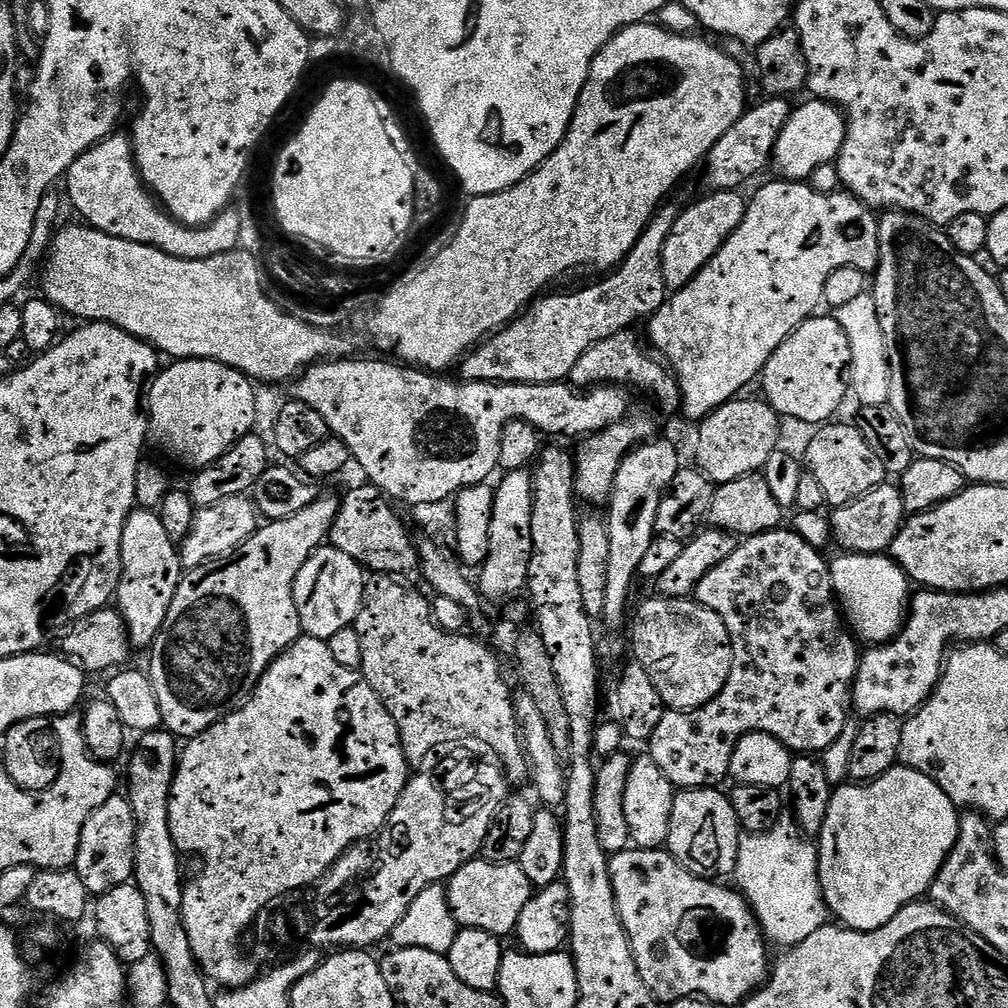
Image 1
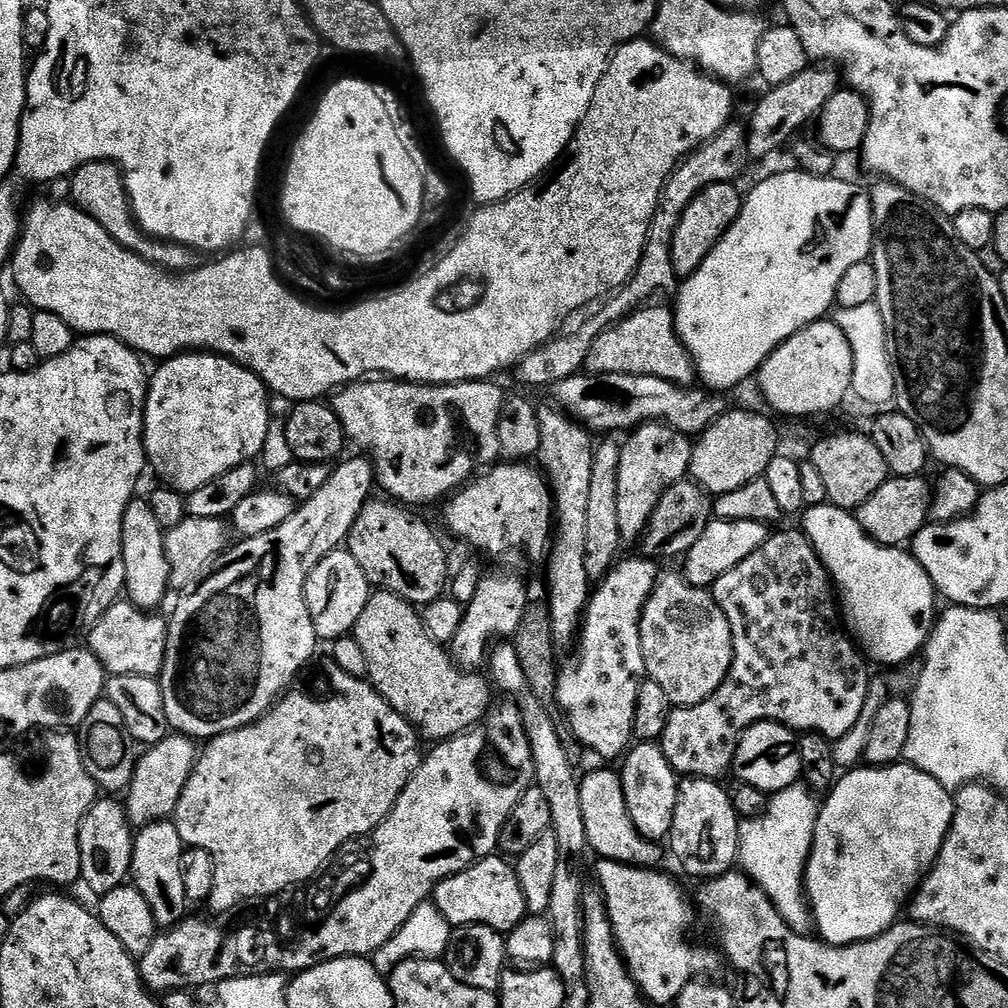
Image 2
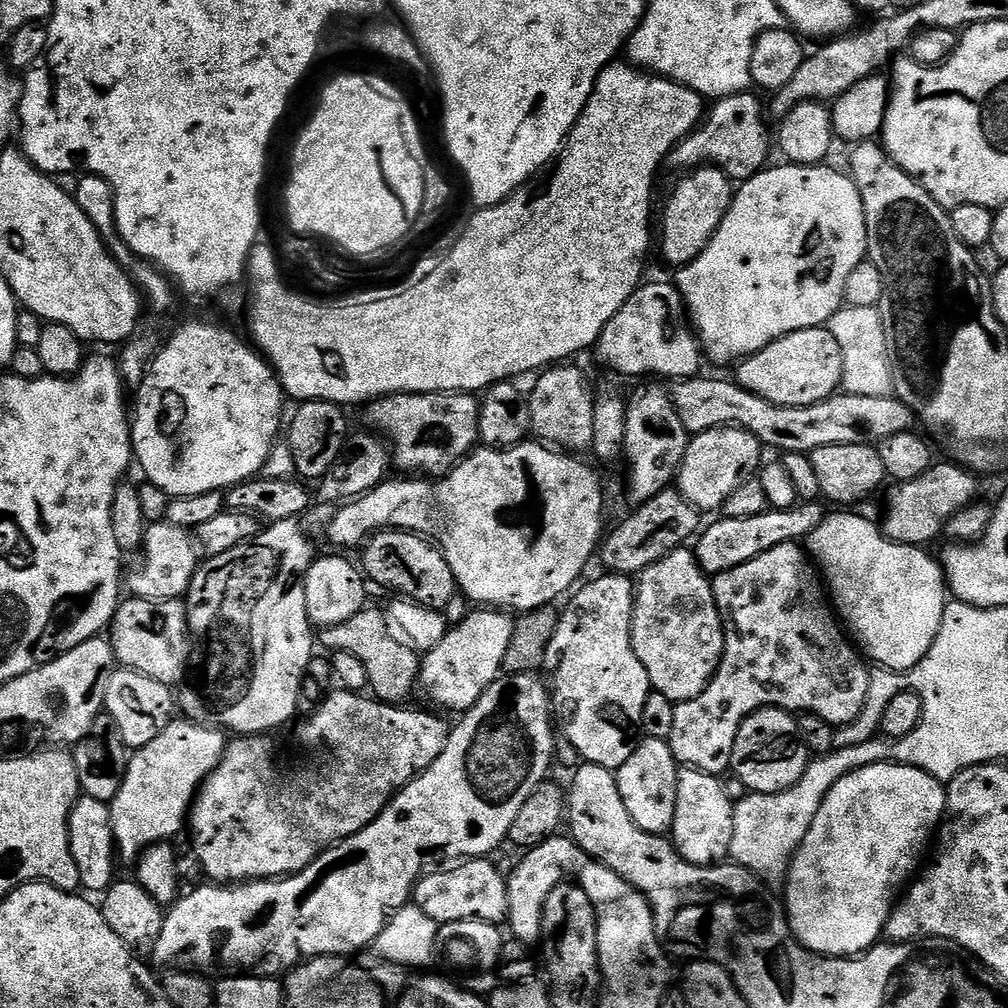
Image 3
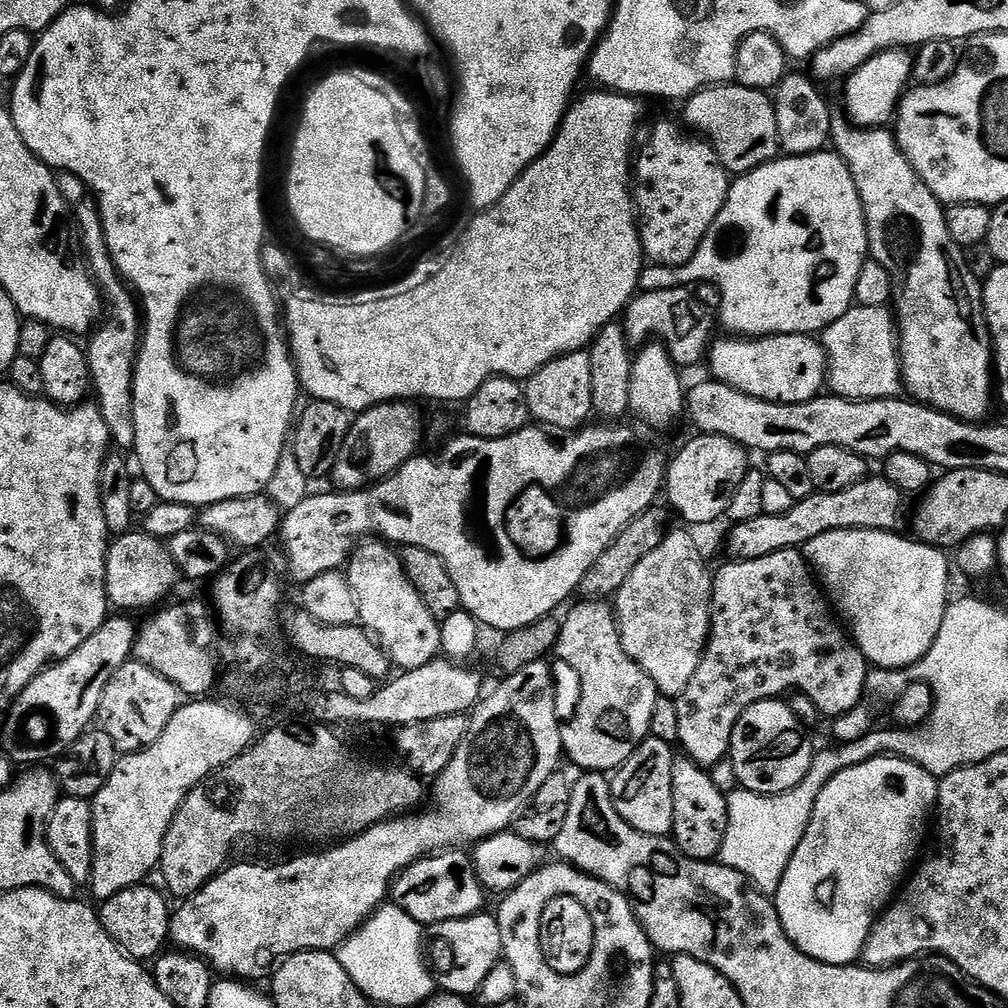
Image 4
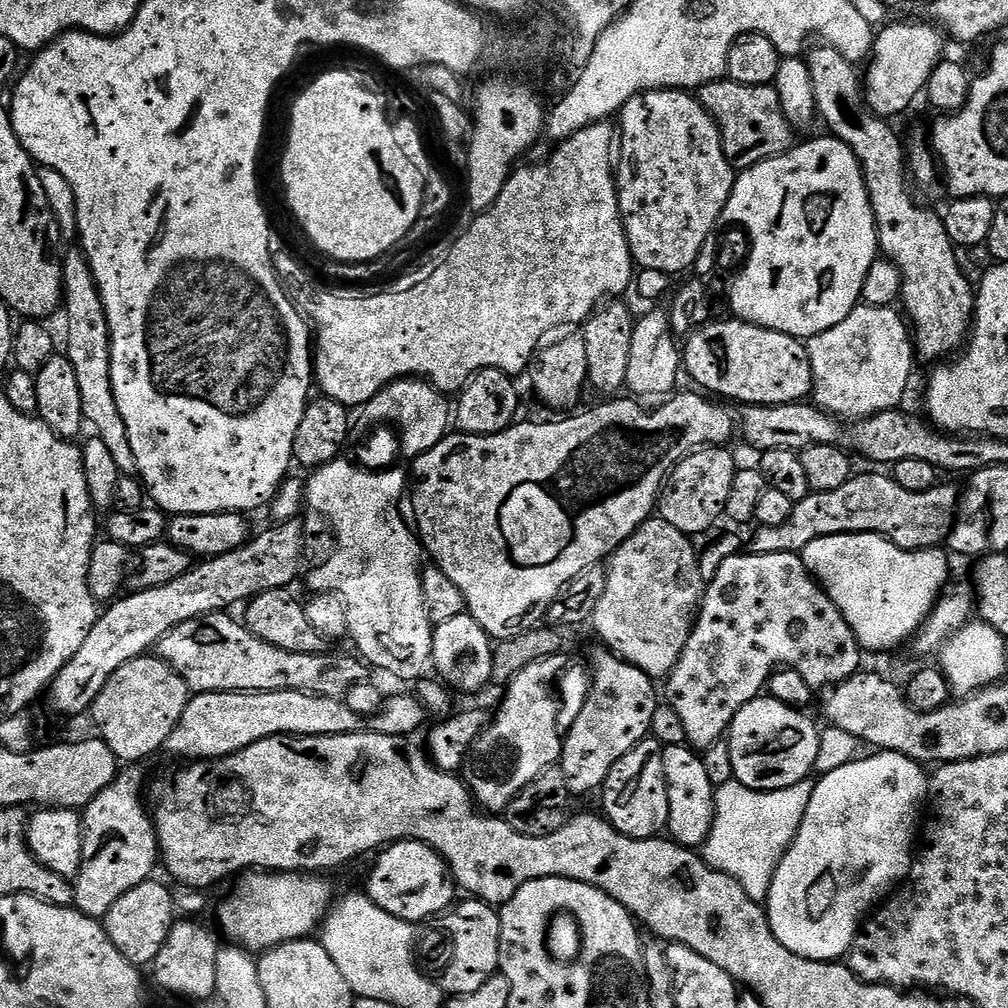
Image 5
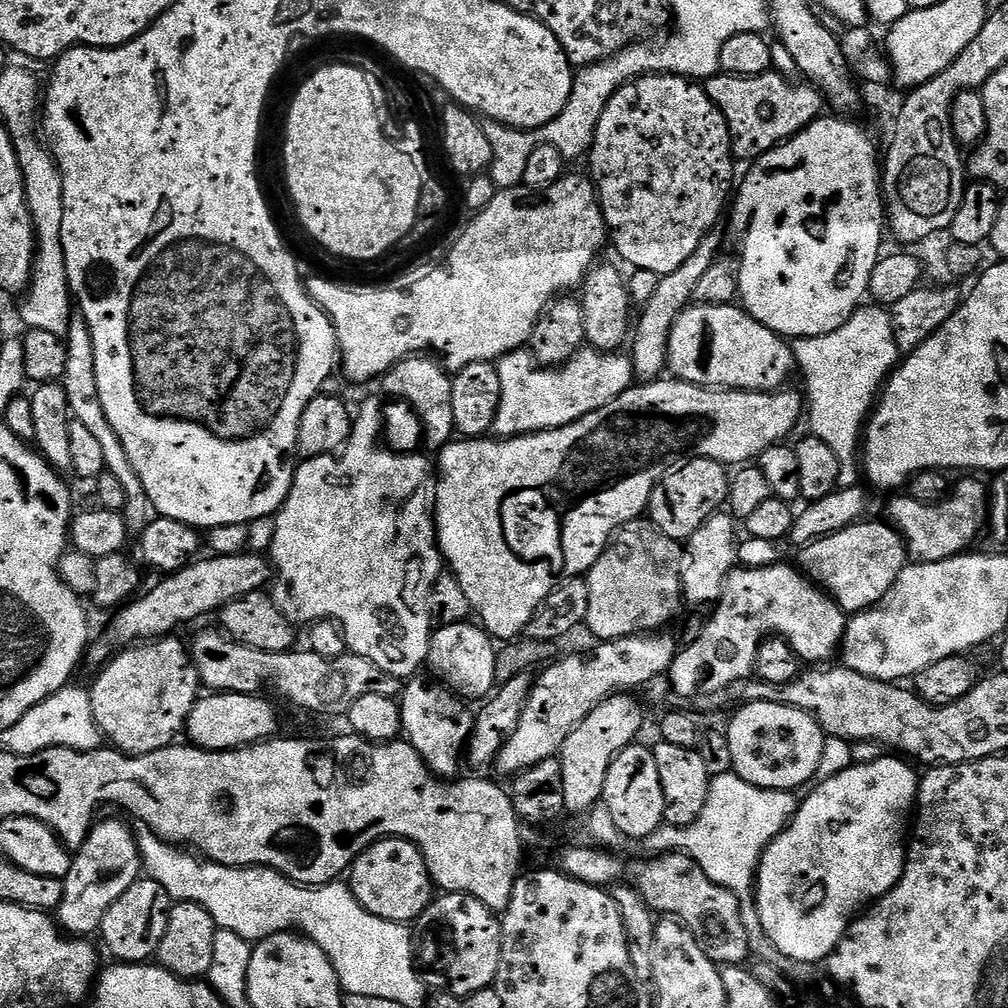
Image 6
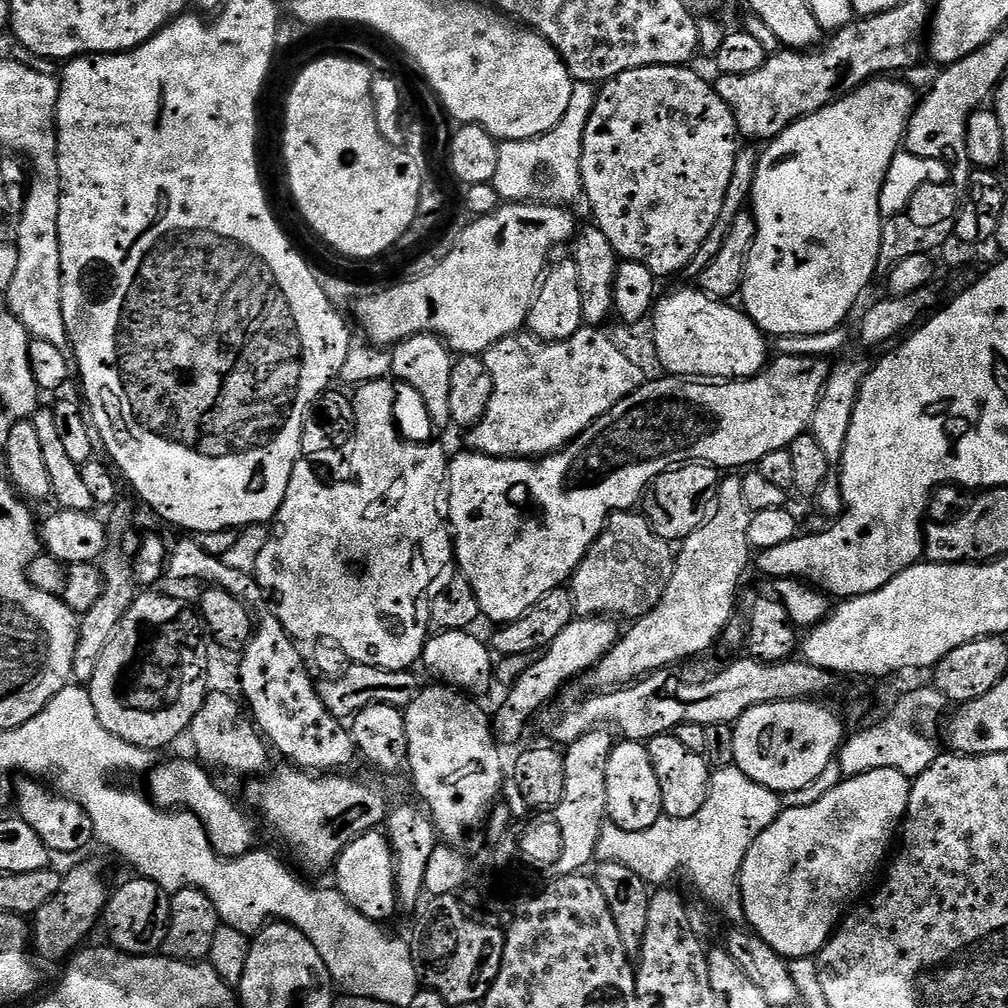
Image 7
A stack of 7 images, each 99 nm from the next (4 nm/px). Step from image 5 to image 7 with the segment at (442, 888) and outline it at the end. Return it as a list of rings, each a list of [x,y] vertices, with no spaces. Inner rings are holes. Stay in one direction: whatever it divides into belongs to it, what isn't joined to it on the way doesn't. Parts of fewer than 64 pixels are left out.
[[[383,831],[364,832],[354,842],[342,850],[334,865],[336,880],[334,886],[366,918],[377,922],[385,922],[398,912],[396,894],[396,858],[388,837]]]

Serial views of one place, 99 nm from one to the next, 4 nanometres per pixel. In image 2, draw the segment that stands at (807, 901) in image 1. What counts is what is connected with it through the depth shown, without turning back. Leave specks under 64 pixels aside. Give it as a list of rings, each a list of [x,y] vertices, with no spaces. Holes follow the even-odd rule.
[[[797,782],[786,790],[774,792],[768,796],[768,804],[760,816],[749,820],[741,819],[740,822],[740,854],[739,867],[745,876],[749,876],[752,883],[768,895],[770,902],[778,910],[778,914],[794,930],[799,929],[799,924],[809,923],[810,908],[806,903],[804,890],[804,868],[808,864],[808,856],[812,852],[816,820],[820,816],[820,804],[811,788]]]

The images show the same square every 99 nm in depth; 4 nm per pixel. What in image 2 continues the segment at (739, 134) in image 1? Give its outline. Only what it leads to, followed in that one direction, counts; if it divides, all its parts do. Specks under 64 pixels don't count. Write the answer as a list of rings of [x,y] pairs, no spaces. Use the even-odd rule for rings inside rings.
[[[810,66],[802,70],[802,74],[790,78],[790,82],[771,85],[752,112],[752,128],[750,124],[747,129],[747,155],[756,160],[774,155],[784,143],[787,145],[797,135],[795,132],[799,128],[807,126],[808,120],[815,121],[826,102],[830,102],[830,98],[834,98],[834,94],[841,91],[841,88],[842,77],[832,66]]]

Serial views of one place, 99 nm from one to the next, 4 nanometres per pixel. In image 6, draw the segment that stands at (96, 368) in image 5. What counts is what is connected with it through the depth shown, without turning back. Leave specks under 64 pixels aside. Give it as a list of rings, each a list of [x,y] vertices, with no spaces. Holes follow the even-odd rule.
[[[83,318],[73,319],[68,328],[66,343],[68,345],[68,361],[62,383],[72,410],[71,419],[82,422],[82,426],[86,426],[86,430],[90,430],[90,434],[94,434],[94,438],[98,438],[98,442],[102,446],[102,455],[106,457],[106,471],[114,474],[114,478],[118,478],[118,482],[122,482],[122,486],[126,489],[126,506],[122,515],[127,520],[129,529],[133,533],[139,534],[154,519],[154,509],[146,494],[146,486],[142,486],[142,478],[138,478],[138,470],[134,470],[134,466],[122,446],[122,438],[118,438],[118,434],[114,434],[114,430],[106,418],[106,410],[98,396],[94,342],[88,329],[88,323]]]

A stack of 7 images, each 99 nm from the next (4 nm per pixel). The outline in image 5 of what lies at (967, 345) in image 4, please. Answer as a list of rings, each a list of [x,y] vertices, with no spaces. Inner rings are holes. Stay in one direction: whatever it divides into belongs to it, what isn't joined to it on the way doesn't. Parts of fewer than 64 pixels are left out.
[[[821,43],[819,47],[812,53],[809,51],[806,56],[810,82],[814,82],[814,102],[819,119],[822,124],[824,120],[828,127],[825,129],[850,146],[858,158],[876,219],[879,251],[892,260],[902,274],[904,285],[900,295],[905,308],[903,311],[914,329],[915,355],[919,359],[921,356],[931,362],[939,361],[955,353],[969,335],[974,315],[973,281],[971,284],[960,269],[957,249],[946,234],[943,219],[937,213],[935,216],[930,209],[916,204],[915,198],[908,193],[910,184],[906,179],[905,141],[902,136],[900,140],[899,134],[888,125],[891,123],[885,117],[877,116],[868,107],[861,73],[860,76],[856,73],[857,65],[842,58],[842,54],[829,44]]]

